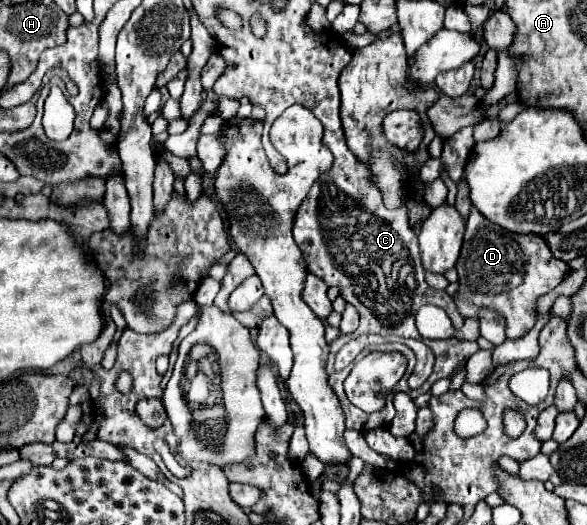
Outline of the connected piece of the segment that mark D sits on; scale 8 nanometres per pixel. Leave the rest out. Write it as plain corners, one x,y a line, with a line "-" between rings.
471,208
471,216
467,218
465,242
457,262
457,272
461,276
461,286
453,296
463,318
477,318
477,310
481,306
489,308
511,308
505,314
507,318
507,334
511,338
525,336
537,322
537,300
551,292
561,280
571,272
569,264
557,260
547,242
537,234
511,234
501,226
493,226

